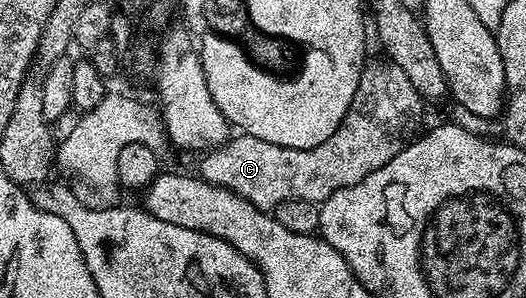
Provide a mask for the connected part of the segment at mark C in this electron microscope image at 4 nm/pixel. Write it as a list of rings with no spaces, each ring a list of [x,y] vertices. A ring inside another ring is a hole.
[[[370,58],[362,67],[360,86],[356,86],[352,106],[348,106],[348,114],[344,114],[340,126],[336,126],[328,142],[320,142],[320,146],[312,146],[308,150],[296,150],[276,146],[272,142],[260,142],[260,138],[238,134],[219,148],[209,149],[203,155],[206,157],[199,162],[196,172],[209,184],[232,190],[240,194],[240,198],[252,202],[263,210],[273,210],[277,204],[283,204],[285,200],[303,200],[321,205],[322,201],[336,194],[336,190],[356,186],[356,182],[372,174],[372,170],[380,170],[380,166],[392,162],[392,158],[396,158],[396,154],[400,154],[400,150],[404,150],[407,144],[415,139],[419,131],[417,128],[422,124],[422,107],[424,107],[424,101],[419,96],[416,86],[408,82],[404,70],[400,70],[396,62],[385,58],[379,58],[379,60]]]

